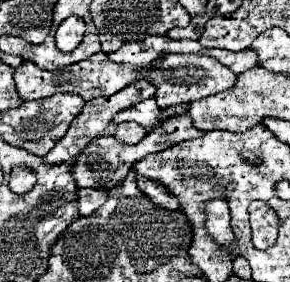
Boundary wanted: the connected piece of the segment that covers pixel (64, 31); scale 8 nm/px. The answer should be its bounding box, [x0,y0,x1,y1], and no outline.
[57,17,85,51]

